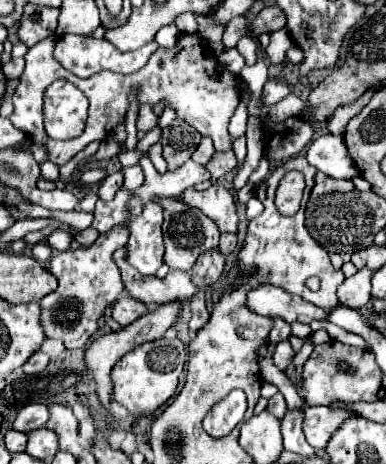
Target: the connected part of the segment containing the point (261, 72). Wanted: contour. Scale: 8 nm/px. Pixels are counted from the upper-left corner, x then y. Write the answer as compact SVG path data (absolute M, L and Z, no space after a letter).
M259 44L257 62L255 62L253 66L245 66L245 68L241 70L241 74L239 74L239 76L247 82L247 86L251 88L251 92L253 92L253 100L251 100L251 104L249 104L249 114L259 114L257 100L259 100L259 94L263 92L263 84L267 82L267 76L269 76L269 72L267 72L267 62L265 62L263 54L265 54L265 50L263 50L261 44Z

